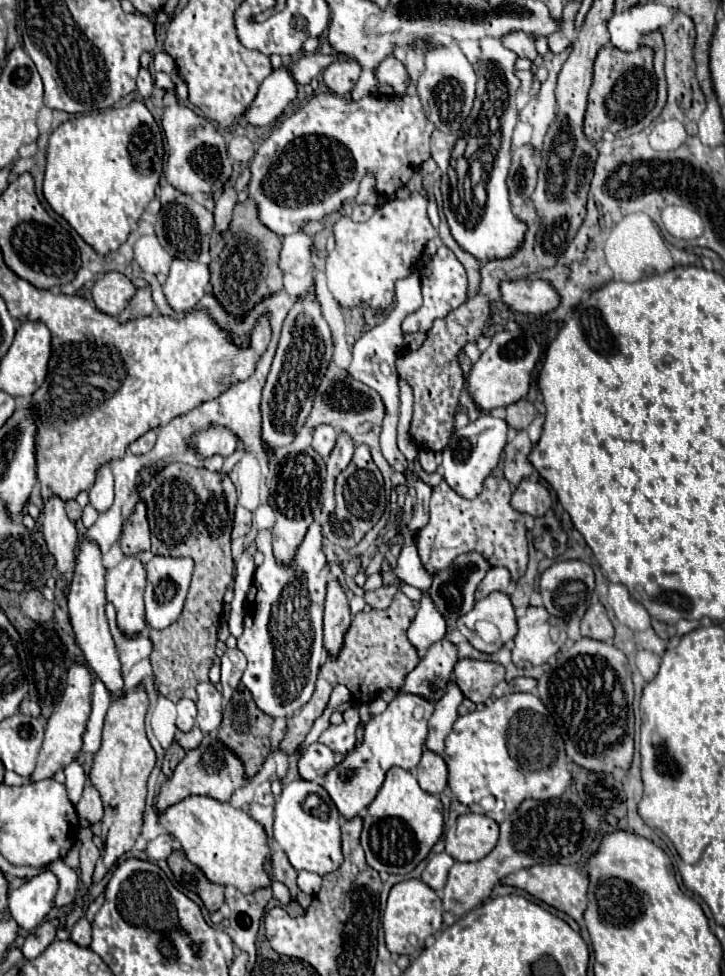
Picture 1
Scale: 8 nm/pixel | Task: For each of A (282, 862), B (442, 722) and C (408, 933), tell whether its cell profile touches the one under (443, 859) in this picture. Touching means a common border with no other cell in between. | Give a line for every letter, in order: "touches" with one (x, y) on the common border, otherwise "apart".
A: apart
B: apart
C: touches (430, 887)

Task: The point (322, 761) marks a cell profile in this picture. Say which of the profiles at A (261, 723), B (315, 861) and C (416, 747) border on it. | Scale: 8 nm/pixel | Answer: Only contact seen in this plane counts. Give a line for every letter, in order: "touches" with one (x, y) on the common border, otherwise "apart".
A: apart
B: touches (308, 780)
C: touches (326, 773)

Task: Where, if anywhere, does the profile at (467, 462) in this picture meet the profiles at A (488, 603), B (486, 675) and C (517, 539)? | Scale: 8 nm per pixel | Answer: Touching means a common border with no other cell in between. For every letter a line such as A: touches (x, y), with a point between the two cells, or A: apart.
A: apart
B: apart
C: touches (463, 496)

